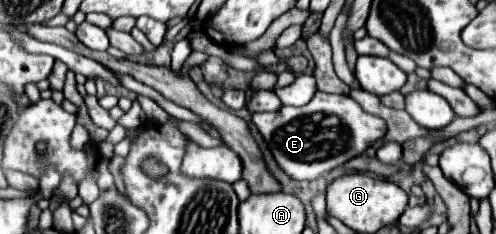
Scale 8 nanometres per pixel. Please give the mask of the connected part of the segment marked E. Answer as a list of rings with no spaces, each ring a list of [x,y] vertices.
[[[316,91],[304,107],[282,107],[276,113],[254,113],[252,123],[268,143],[278,167],[294,181],[310,181],[322,173],[362,155],[374,141],[386,135],[386,121],[366,113],[350,95]]]

